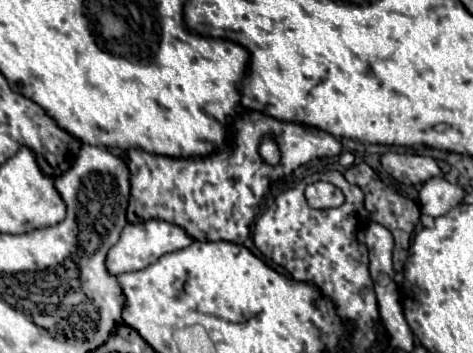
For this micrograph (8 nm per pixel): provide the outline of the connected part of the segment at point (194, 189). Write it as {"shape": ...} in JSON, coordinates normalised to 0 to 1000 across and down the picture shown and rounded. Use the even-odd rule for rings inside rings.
{"shape":[[[516,312],[490,357],[495,414],[436,448],[355,448],[313,436],[304,425],[271,425],[275,482],[275,561],[266,601],[273,632],[347,623],[393,652],[419,686],[478,680],[512,691],[533,652],[533,629],[550,595],[550,572],[567,527],[630,470],[723,431],[719,397],[677,363],[596,346],[567,323]],[[562,374],[584,385],[596,431],[588,470],[567,470],[545,436],[545,408]]]}

